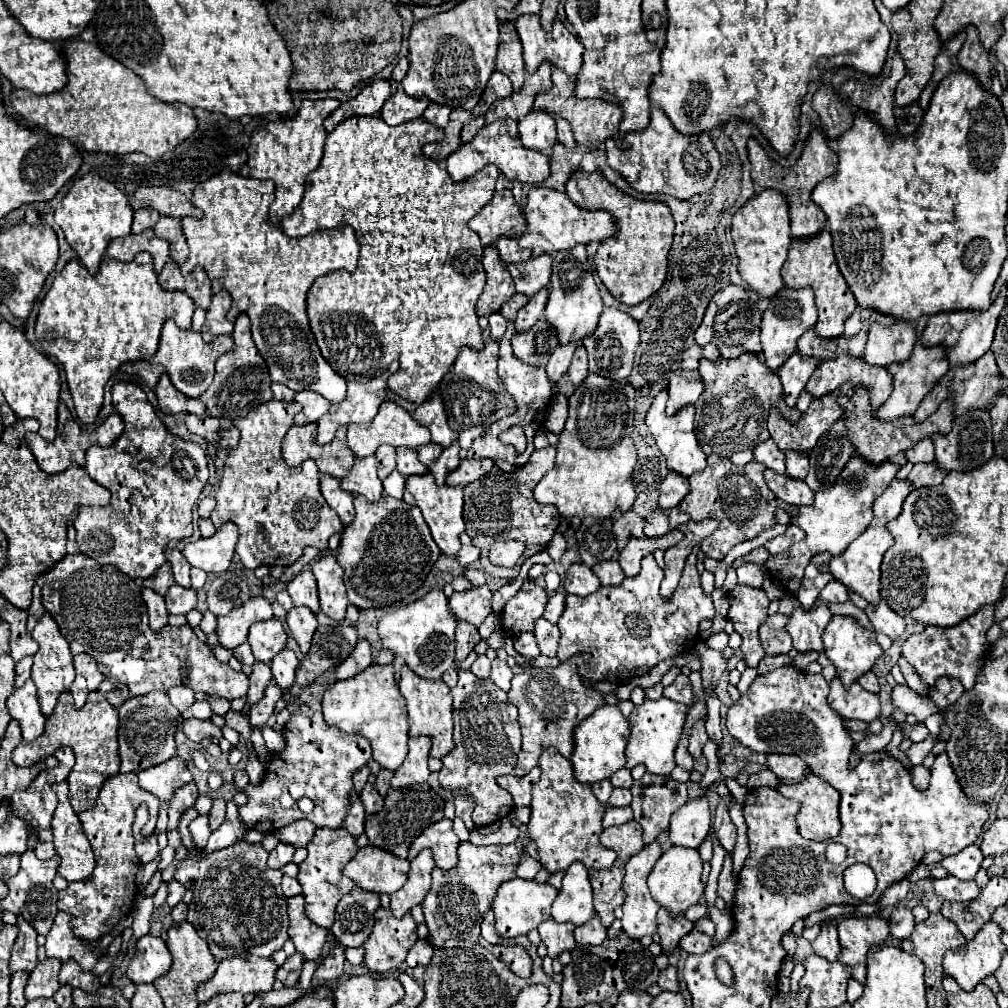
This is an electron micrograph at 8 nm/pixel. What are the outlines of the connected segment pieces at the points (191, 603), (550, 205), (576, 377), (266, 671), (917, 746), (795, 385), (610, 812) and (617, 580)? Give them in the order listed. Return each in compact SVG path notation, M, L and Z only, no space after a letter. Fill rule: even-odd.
M171 585L165 595L165 601L171 615L187 615L197 605L197 593L195 589L183 589L179 585Z
M533 187L527 195L527 203L523 207L523 215L527 221L527 231L519 237L521 249L531 249L533 257L553 251L569 251L571 247L583 243L601 243L615 233L613 217L607 211L585 211L577 207L565 193L559 193L549 187Z
M577 347L573 361L571 361L571 367L569 367L569 379L573 381L575 387L579 387L585 381L587 375L589 375L589 371L587 371L587 351L585 351L585 347Z
M255 661L253 673L249 677L251 687L249 687L249 693L247 693L247 701L249 703L257 703L265 695L265 687L269 687L271 681L273 681L271 679L271 667L261 663L261 661Z
M927 737L927 739L921 741L921 743L913 743L913 745L909 747L909 751L907 751L907 755L909 755L909 759L911 759L911 765L921 765L923 759L931 753L931 747L933 747L937 741L939 741L939 737Z
M795 353L785 361L781 371L777 371L781 385L783 385L785 403L789 407L795 407L795 401L797 401L799 393L805 389L805 385L809 381L809 377L813 375L817 363L819 363L817 359L803 359L799 353Z
M607 807L605 817L603 817L603 827L613 827L613 825L623 825L633 819L631 807Z
M601 561L593 567L593 573L599 577L601 585L605 587L611 587L611 585L621 585L623 579L625 579L625 573L619 565L619 561Z

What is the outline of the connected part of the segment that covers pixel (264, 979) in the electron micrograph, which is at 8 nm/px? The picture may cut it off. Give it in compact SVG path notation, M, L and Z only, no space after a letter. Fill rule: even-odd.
M257 955L229 957L217 965L215 975L207 983L201 983L201 987L197 989L197 997L203 1003L219 993L229 993L229 991L265 993L273 989L275 971L277 965L273 959L265 959ZM229 971L231 975L225 975Z

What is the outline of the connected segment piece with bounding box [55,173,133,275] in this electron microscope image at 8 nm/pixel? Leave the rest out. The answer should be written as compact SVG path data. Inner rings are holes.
M89 173L83 179L75 181L71 191L55 209L55 223L61 227L67 243L79 255L79 261L91 275L99 271L109 241L131 233L131 221L133 221L133 209L129 207L127 197L113 183L101 179L95 173Z

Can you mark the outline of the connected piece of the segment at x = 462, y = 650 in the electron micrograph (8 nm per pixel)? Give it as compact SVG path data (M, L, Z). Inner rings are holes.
M459 621L455 631L455 661L463 661L479 641L481 641L481 635L477 627Z

